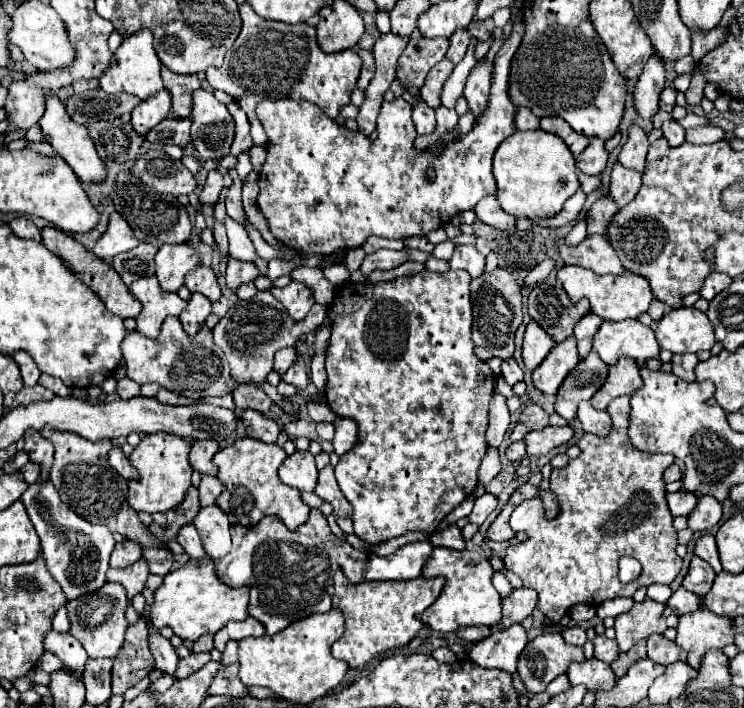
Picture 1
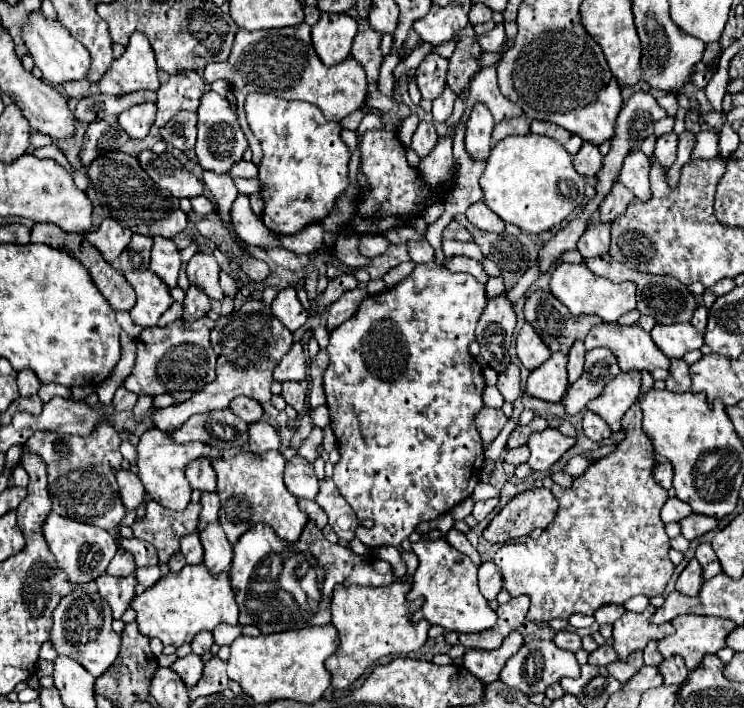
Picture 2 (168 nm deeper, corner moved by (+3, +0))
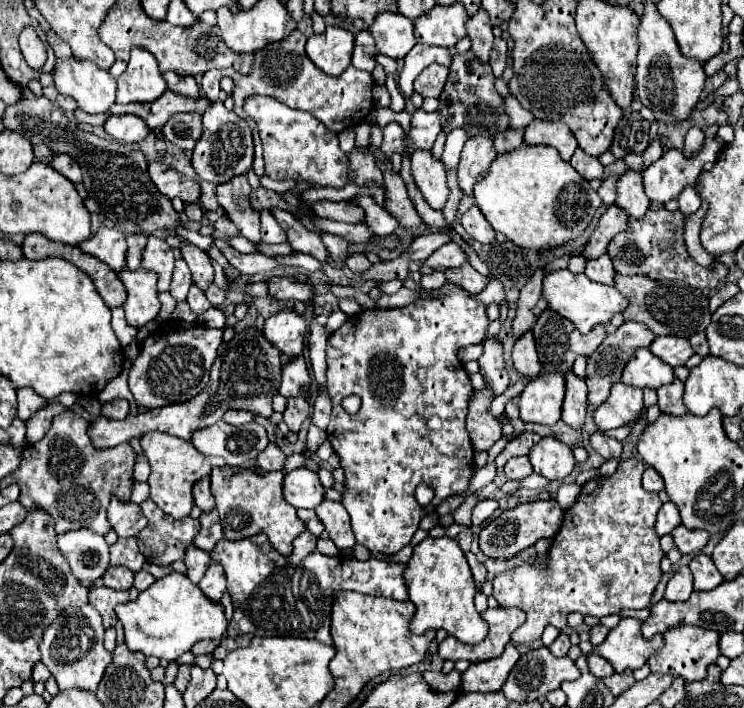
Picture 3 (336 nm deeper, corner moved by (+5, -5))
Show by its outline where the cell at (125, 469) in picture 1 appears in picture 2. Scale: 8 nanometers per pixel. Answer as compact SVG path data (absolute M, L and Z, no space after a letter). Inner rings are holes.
M119 469L117 471L117 483L119 483L121 497L123 497L123 503L127 505L127 509L137 509L145 497L145 489L143 489L141 479L133 471Z

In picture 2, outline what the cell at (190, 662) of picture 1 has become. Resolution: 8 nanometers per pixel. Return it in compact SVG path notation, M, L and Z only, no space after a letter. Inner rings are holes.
M191 653L191 655L183 657L183 659L177 659L177 661L171 665L171 669L179 673L179 677L181 677L183 683L187 685L187 689L193 689L193 687L197 685L197 681L199 681L201 673L203 673L203 665L205 665L203 659L201 659L199 655Z

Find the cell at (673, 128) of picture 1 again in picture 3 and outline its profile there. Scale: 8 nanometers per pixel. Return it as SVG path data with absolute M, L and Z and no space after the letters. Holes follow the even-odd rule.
M707 137L702 150L692 159L685 158L679 150L667 150L643 172L647 198L661 204L675 200L687 186L695 184L705 163L717 160L720 150L721 146L715 139Z

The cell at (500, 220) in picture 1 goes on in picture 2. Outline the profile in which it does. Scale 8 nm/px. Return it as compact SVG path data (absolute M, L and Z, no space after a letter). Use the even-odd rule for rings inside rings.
M477 201L473 203L469 209L467 209L467 219L483 229L483 231L491 231L491 233L501 233L505 229L505 223L499 215L495 215L483 201Z

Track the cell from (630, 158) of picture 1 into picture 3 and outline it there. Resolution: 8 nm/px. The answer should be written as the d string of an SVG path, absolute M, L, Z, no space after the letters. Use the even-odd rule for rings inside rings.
M627 170L619 182L617 182L617 208L625 210L631 218L645 216L649 208L649 198L645 198L645 192L641 190L641 174Z

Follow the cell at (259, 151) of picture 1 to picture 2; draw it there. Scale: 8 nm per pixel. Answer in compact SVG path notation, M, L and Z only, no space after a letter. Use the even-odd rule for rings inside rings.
M239 161L239 163L235 163L235 167L231 167L231 171L229 171L233 177L257 177L257 165L253 163L253 161Z

